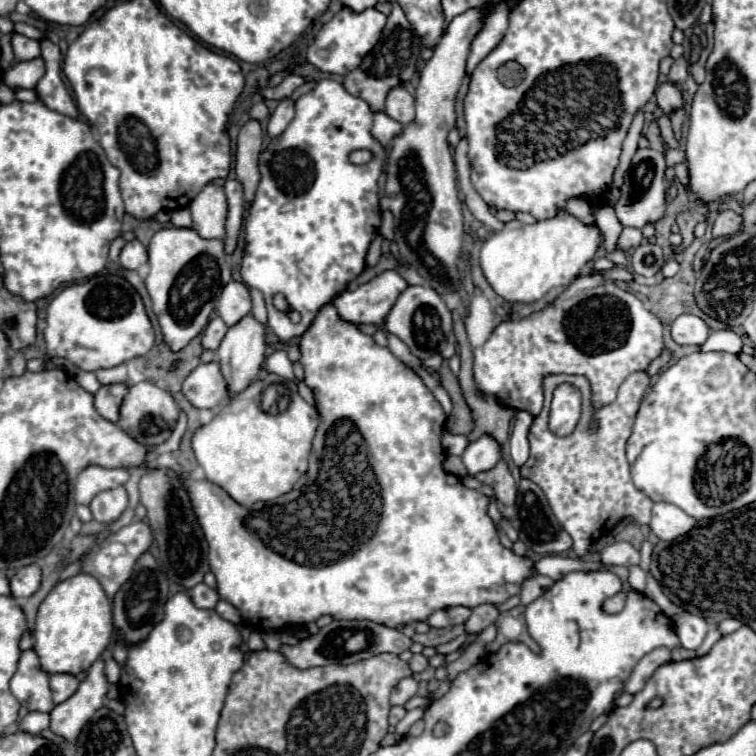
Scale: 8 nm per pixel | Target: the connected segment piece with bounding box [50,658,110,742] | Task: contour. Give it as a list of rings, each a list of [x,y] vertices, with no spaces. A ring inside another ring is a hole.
[[[98,658],[88,668],[88,674],[80,682],[78,690],[66,702],[54,706],[50,712],[50,730],[68,742],[74,742],[82,730],[82,724],[86,724],[86,720],[90,720],[90,716],[104,706],[108,686],[110,684],[104,674],[104,658]]]

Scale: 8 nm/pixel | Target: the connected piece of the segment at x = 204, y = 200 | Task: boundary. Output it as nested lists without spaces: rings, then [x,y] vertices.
[[[206,184],[202,192],[190,202],[194,230],[202,238],[222,238],[226,234],[226,214],[228,214],[228,202],[224,188],[218,184]]]

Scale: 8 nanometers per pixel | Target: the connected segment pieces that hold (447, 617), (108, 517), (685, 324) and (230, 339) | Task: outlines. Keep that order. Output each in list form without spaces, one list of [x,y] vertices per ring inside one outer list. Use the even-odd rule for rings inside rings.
[[[444,608],[434,612],[428,618],[428,624],[432,628],[448,628],[448,626],[456,626],[456,624],[464,624],[470,616],[468,608]]]
[[[118,486],[114,490],[100,492],[92,502],[90,510],[94,520],[98,522],[114,522],[120,518],[120,514],[128,508],[128,494],[124,486]]]
[[[682,314],[672,322],[672,340],[676,344],[704,344],[710,328],[694,314]]]
[[[246,314],[234,326],[228,328],[222,344],[218,346],[218,362],[222,366],[222,374],[224,374],[232,394],[244,390],[250,384],[250,380],[258,374],[258,370],[266,358],[264,352],[266,352],[266,326],[260,324],[252,314]]]

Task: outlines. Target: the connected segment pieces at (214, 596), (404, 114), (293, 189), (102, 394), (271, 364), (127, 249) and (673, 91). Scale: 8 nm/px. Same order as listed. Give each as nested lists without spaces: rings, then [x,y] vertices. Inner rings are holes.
[[[204,582],[196,584],[192,590],[190,590],[190,596],[194,600],[194,604],[198,608],[214,608],[216,602],[218,602],[218,592],[210,586],[206,586]]]
[[[404,86],[392,88],[386,96],[384,112],[400,124],[408,124],[410,120],[414,120],[414,96]]]
[[[320,80],[314,90],[296,100],[296,116],[288,128],[272,138],[268,148],[260,154],[260,184],[254,204],[246,218],[246,252],[242,258],[242,280],[250,288],[258,288],[264,294],[268,308],[268,328],[282,340],[298,340],[316,318],[318,310],[338,296],[362,270],[364,258],[372,238],[380,228],[378,208],[378,176],[382,172],[386,154],[384,148],[372,138],[372,120],[368,104],[348,94],[340,82]],[[366,148],[372,152],[368,164],[356,166],[348,160],[352,150]],[[282,292],[292,310],[300,312],[300,322],[294,324],[284,312],[278,312],[272,304],[272,296]]]
[[[124,384],[100,386],[94,394],[94,408],[110,422],[118,422],[118,408],[122,404],[122,396],[126,396],[128,388]]]
[[[276,350],[274,354],[270,354],[270,356],[266,358],[264,368],[266,368],[268,372],[274,372],[274,374],[286,378],[286,380],[292,380],[292,378],[294,378],[292,362],[290,362],[290,358],[288,358],[288,354],[286,354],[284,350]]]
[[[134,238],[134,240],[126,242],[126,246],[120,252],[120,264],[126,270],[136,270],[138,266],[142,266],[146,262],[148,262],[148,250],[140,244],[140,240]]]
[[[664,82],[656,90],[656,104],[664,114],[672,114],[672,112],[680,110],[684,106],[684,102],[682,102],[682,94],[680,94],[678,86],[670,84],[670,82]]]

